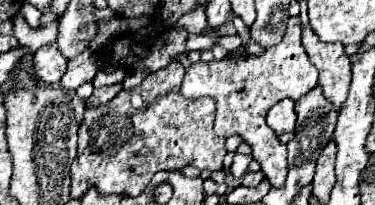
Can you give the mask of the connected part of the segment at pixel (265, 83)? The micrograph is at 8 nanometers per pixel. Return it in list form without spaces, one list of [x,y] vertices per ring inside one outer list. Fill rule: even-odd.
[[[291,16],[283,41],[275,47],[263,51],[263,55],[243,53],[239,57],[227,57],[221,61],[197,61],[185,71],[181,93],[187,99],[195,97],[215,97],[217,117],[215,117],[215,135],[231,137],[239,135],[245,143],[251,145],[253,159],[261,165],[261,171],[273,187],[283,185],[287,177],[287,147],[279,143],[275,133],[265,123],[267,111],[281,99],[291,97],[293,101],[309,93],[317,85],[317,69],[309,61],[301,42],[302,25],[299,16]]]

